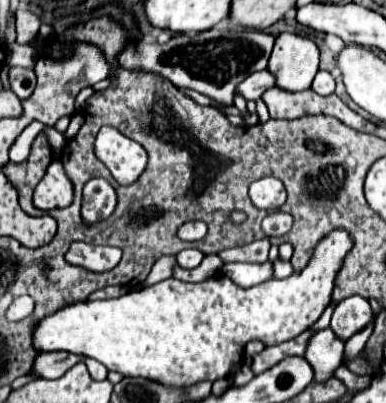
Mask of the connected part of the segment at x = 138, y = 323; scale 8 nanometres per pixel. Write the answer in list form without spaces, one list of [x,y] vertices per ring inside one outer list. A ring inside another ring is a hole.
[[[334,229],[320,239],[308,265],[302,271],[292,273],[286,279],[266,279],[250,289],[238,287],[226,275],[218,275],[202,283],[182,283],[178,279],[166,279],[152,287],[130,291],[116,299],[70,303],[36,323],[32,345],[38,353],[66,351],[84,355],[126,377],[146,377],[170,387],[188,387],[202,381],[216,381],[228,377],[232,365],[242,361],[244,345],[250,339],[260,339],[264,345],[278,345],[310,329],[330,305],[334,279],[352,247],[352,235],[346,229]]]

